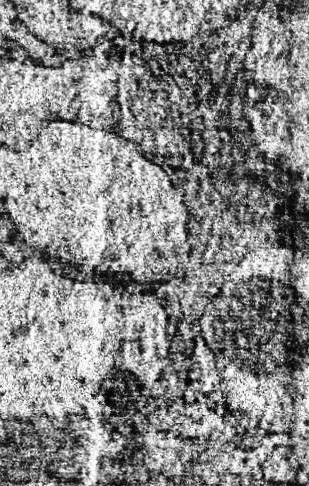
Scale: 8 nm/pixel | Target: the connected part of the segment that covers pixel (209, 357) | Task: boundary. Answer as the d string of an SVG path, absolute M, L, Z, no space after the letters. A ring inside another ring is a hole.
M201 336L195 338L195 348L189 366L189 380L203 394L209 394L211 390L219 388L219 374L215 368L213 354Z

